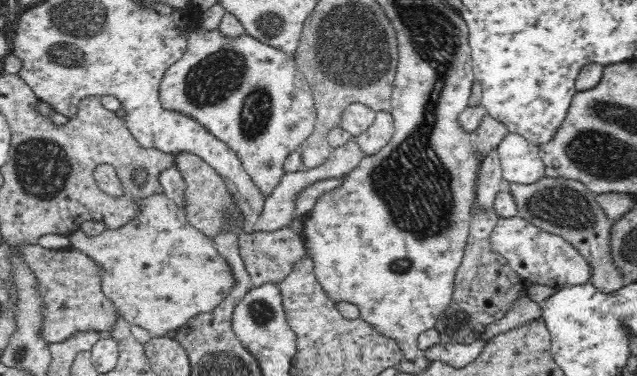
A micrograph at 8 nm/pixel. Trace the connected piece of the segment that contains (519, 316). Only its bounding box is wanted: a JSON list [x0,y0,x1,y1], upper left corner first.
[480,290,543,340]

